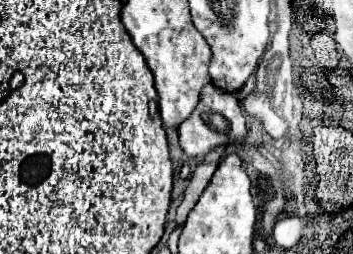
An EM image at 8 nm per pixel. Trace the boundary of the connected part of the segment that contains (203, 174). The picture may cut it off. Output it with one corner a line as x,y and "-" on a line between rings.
215,150
211,156
205,156
203,162
201,162
201,164
197,166
197,170
193,172
191,182
189,182
189,186
187,186
187,190
185,190
185,198
183,198
181,206
177,208
177,226
185,222
185,214
189,214
191,208
197,204
201,192
203,192
205,186
209,184
211,176
213,176
213,172
215,172
215,168
217,168
217,164
219,164
219,156
221,156
221,154
223,154
223,150

